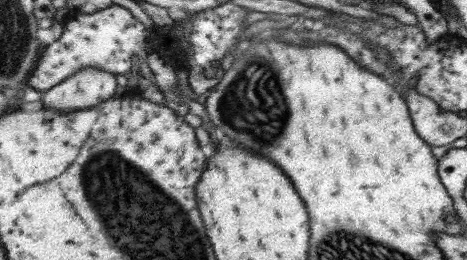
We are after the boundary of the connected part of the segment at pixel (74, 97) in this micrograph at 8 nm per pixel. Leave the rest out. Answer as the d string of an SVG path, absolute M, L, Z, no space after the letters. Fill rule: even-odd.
M85 67L76 75L70 77L70 79L53 87L52 90L45 92L42 97L42 101L44 101L42 107L58 109L58 111L60 111L60 109L62 109L62 111L90 109L114 97L114 95L116 95L116 89L118 89L118 79L116 79L114 73L102 71L99 67Z

